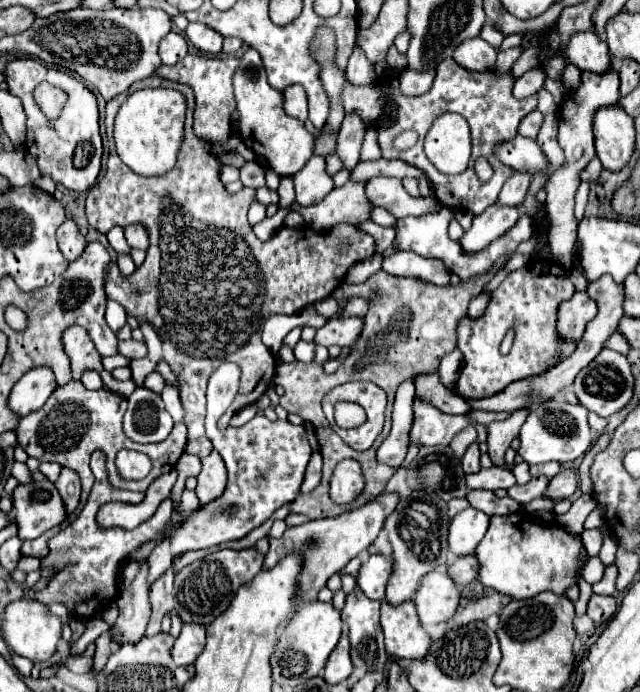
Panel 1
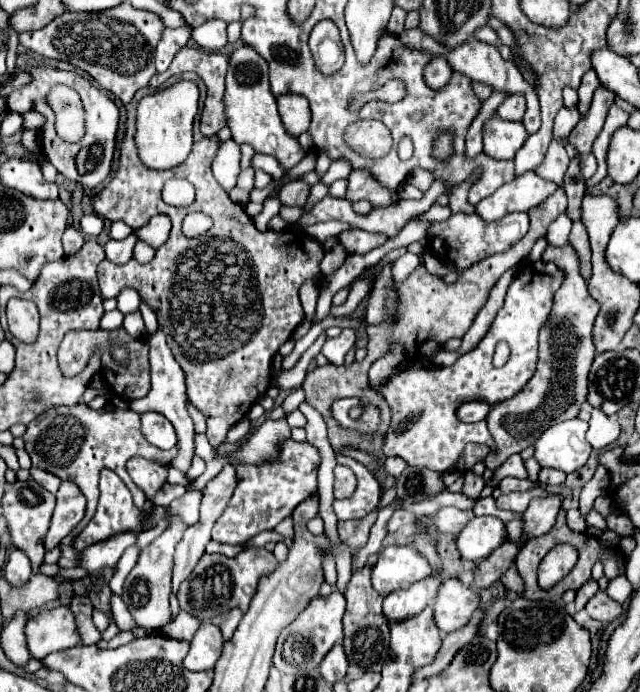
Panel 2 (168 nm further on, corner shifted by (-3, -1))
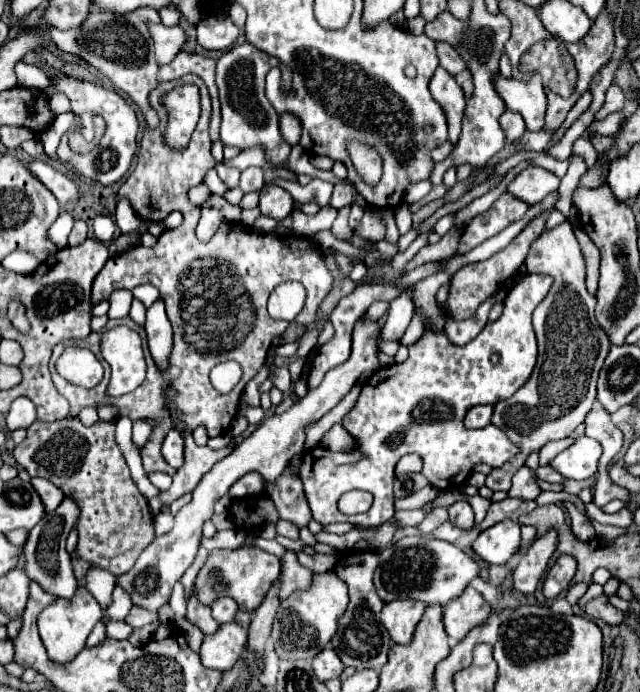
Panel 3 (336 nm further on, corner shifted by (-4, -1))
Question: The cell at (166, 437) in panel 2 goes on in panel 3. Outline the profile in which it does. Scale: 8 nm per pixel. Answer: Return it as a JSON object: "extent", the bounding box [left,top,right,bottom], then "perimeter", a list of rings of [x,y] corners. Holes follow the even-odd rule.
{"extent":[162,430,184,470],"perimeter":[[[170,430],[170,434],[164,440],[162,454],[174,470],[178,470],[184,464],[184,438],[178,430]]]}

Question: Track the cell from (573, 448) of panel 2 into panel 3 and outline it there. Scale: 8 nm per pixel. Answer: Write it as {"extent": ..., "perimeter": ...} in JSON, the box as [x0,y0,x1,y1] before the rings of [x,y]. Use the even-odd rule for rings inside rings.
{"extent":[550,436,602,480],"perimeter":[[[576,436],[576,442],[560,452],[550,466],[558,470],[564,478],[586,480],[598,472],[598,460],[602,456],[602,446],[586,436]]]}

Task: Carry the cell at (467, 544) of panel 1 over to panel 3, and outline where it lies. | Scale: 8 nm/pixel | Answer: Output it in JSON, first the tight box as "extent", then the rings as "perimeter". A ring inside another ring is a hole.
{"extent":[472,522,520,564],"perimeter":[[[500,522],[478,534],[472,548],[488,564],[506,564],[520,550],[520,524]]]}

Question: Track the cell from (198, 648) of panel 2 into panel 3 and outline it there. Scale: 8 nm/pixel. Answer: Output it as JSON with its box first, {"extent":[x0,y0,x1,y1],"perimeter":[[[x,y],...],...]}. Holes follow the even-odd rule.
{"extent":[200,622,248,670],"perimeter":[[[236,622],[222,624],[214,636],[206,636],[200,648],[200,660],[214,670],[232,670],[244,652],[248,630]]]}

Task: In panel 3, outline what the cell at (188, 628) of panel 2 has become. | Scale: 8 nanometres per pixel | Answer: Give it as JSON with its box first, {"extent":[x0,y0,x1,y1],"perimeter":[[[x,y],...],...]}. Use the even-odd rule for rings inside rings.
{"extent":[188,588,220,634],"perimeter":[[[192,588],[188,600],[188,620],[196,624],[204,634],[214,634],[220,628],[220,624],[212,618],[210,608],[196,598],[196,588]]]}

